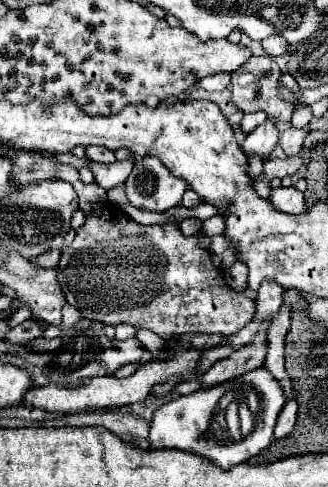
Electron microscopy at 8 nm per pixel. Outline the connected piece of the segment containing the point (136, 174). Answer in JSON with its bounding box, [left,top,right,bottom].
[124,157,186,211]

